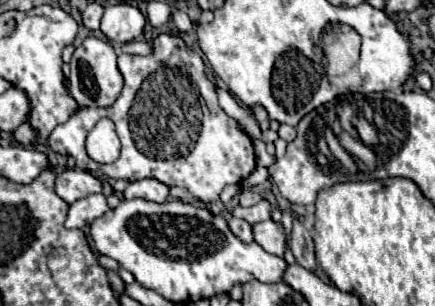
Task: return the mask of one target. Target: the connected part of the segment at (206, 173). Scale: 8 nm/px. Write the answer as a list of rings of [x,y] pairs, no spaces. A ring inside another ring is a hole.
[[[159,34],[151,40],[151,48],[153,50],[147,56],[121,54],[117,66],[123,74],[124,86],[119,98],[107,108],[79,108],[67,122],[59,124],[49,134],[49,148],[63,156],[73,156],[77,168],[97,172],[99,164],[87,156],[83,138],[93,130],[99,118],[111,118],[121,140],[121,154],[115,162],[101,166],[105,176],[113,180],[155,176],[167,186],[187,188],[197,200],[207,204],[213,198],[219,198],[227,184],[239,184],[255,170],[253,142],[239,124],[223,112],[217,102],[215,84],[205,74],[201,56],[181,42],[181,36]],[[199,98],[203,98],[205,110],[199,104]],[[237,164],[241,164],[241,168],[237,168]]]

